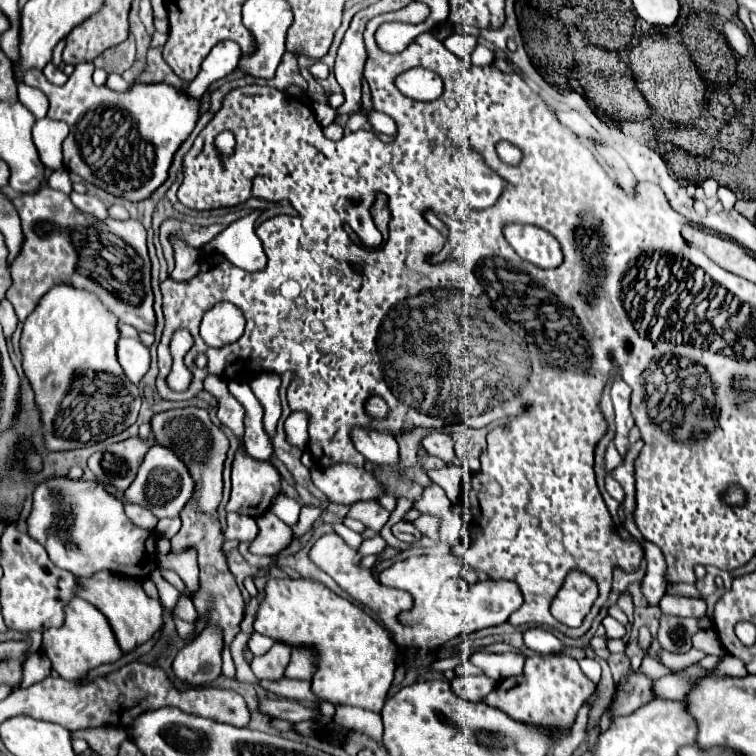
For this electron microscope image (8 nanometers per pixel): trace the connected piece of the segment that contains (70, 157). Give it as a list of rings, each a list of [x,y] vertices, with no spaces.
[[[78,64],[66,86],[54,86],[46,80],[42,70],[22,70],[22,80],[28,86],[40,88],[48,100],[48,118],[62,120],[70,126],[70,134],[64,140],[64,166],[76,172],[86,182],[132,202],[146,200],[166,178],[172,164],[172,156],[178,146],[190,136],[200,118],[200,98],[192,98],[186,90],[178,90],[170,84],[140,84],[134,82],[126,92],[110,90],[108,86],[96,86],[92,82],[92,64]]]

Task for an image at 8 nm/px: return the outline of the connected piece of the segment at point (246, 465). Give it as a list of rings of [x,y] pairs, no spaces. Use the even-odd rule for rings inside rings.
[[[238,452],[232,464],[232,494],[226,512],[258,518],[270,508],[276,494],[280,494],[278,470],[270,462],[260,462],[246,452]]]

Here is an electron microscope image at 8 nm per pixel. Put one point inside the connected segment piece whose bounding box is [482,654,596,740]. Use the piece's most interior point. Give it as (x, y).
(548, 694)

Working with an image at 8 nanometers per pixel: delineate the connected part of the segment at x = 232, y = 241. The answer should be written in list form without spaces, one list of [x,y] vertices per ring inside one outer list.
[[[255,210],[226,226],[218,236],[214,236],[206,244],[206,252],[224,256],[230,264],[244,268],[248,272],[264,270],[268,258],[264,254],[260,238],[254,232],[254,222],[261,213],[262,210]]]

